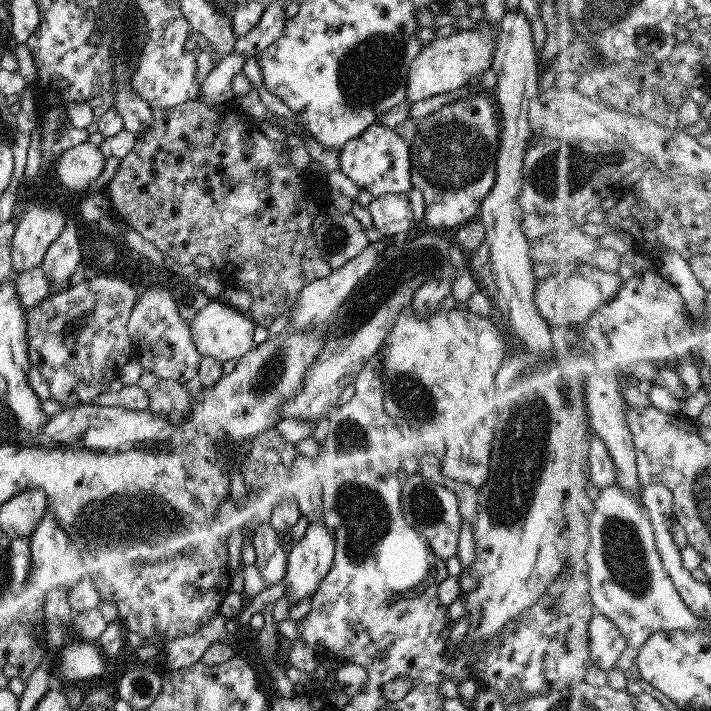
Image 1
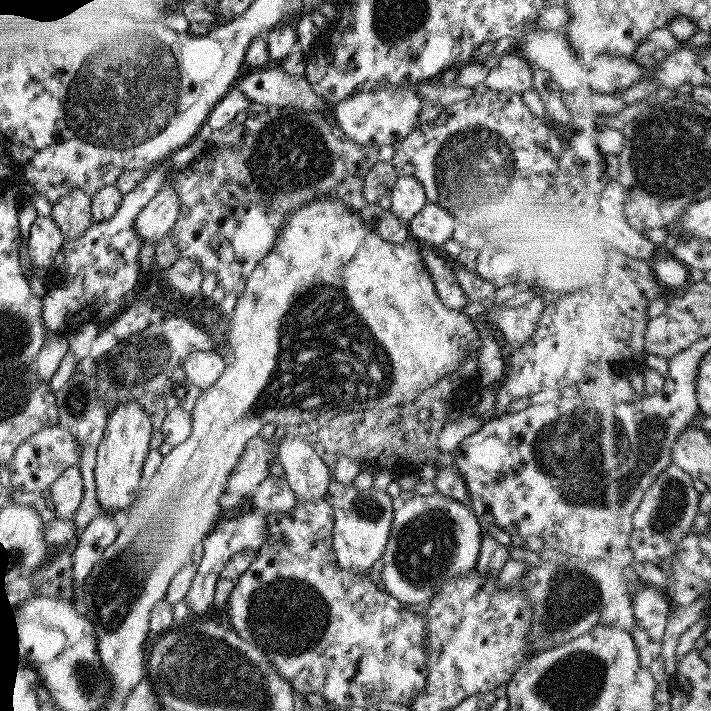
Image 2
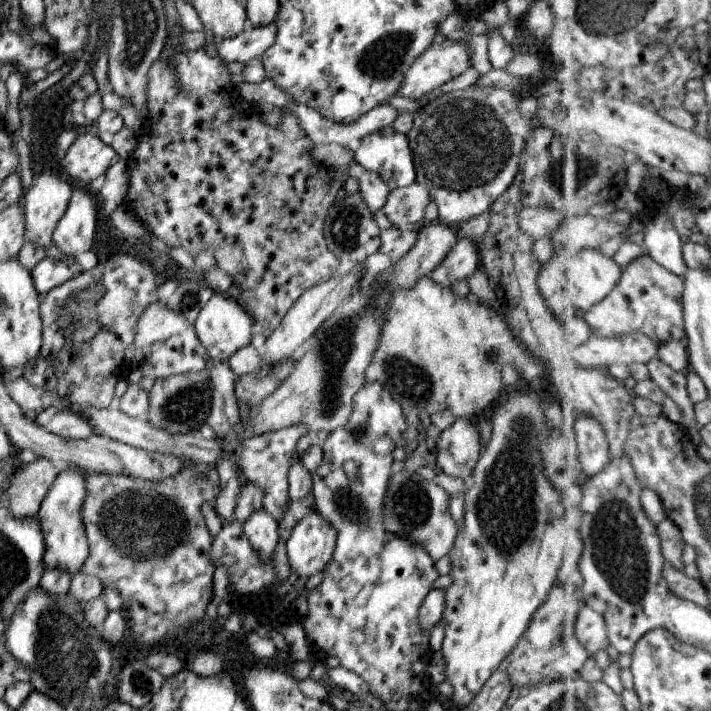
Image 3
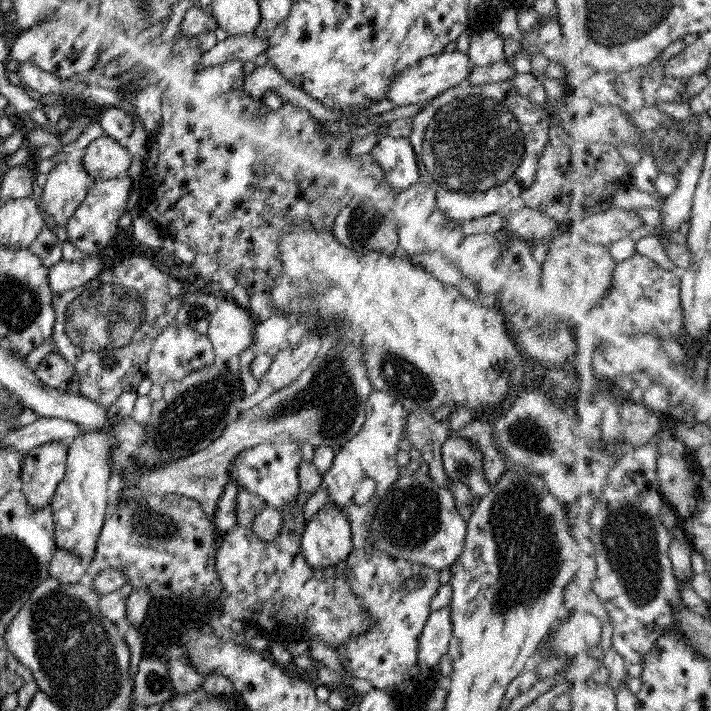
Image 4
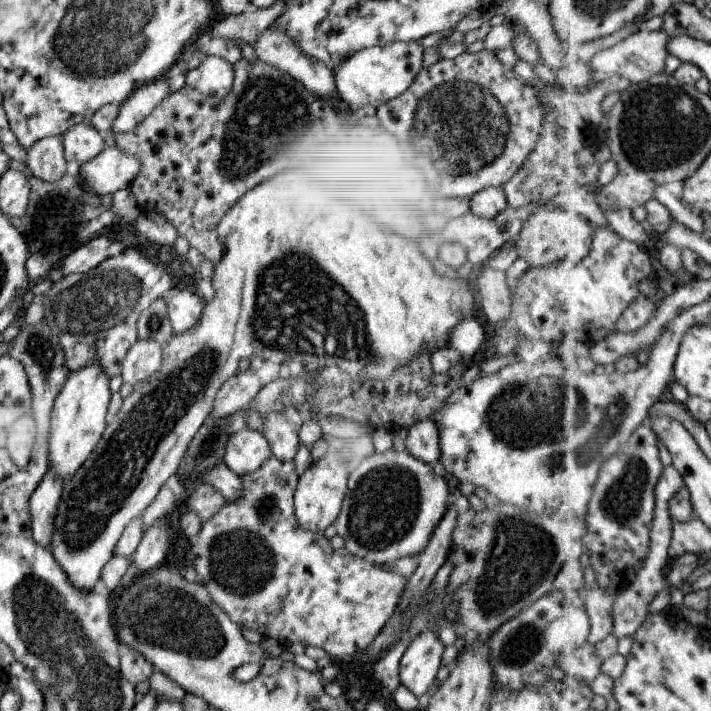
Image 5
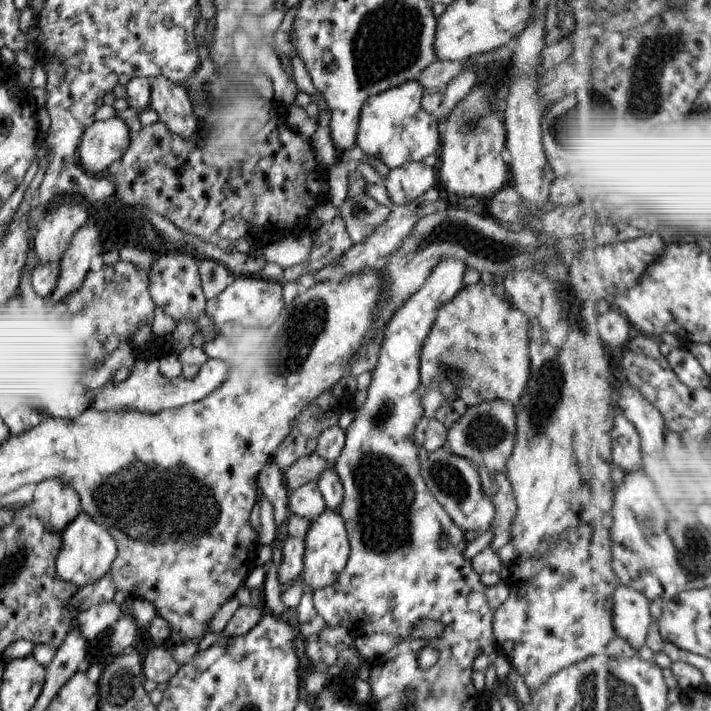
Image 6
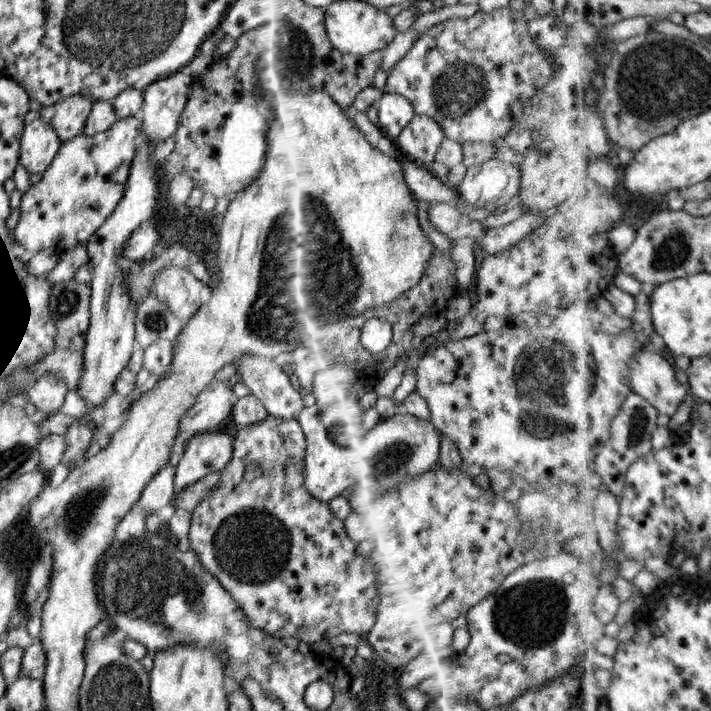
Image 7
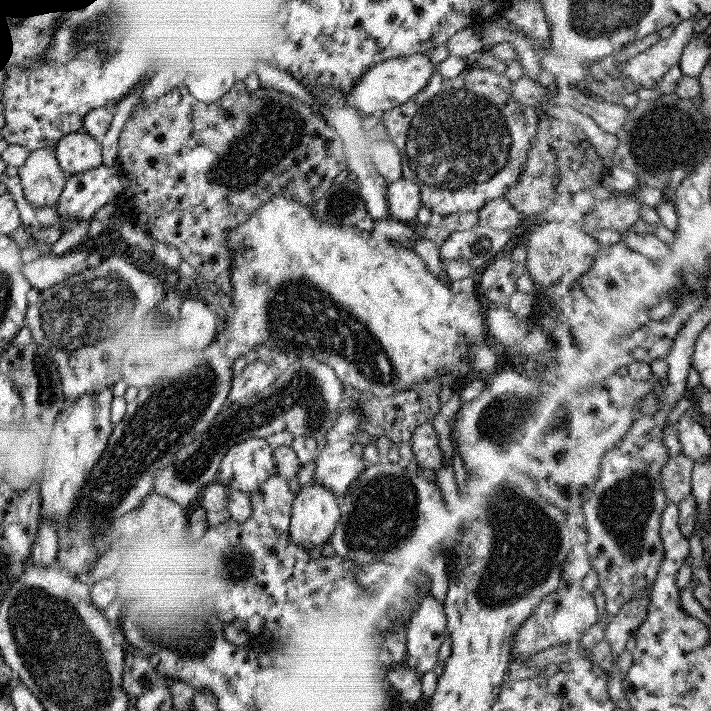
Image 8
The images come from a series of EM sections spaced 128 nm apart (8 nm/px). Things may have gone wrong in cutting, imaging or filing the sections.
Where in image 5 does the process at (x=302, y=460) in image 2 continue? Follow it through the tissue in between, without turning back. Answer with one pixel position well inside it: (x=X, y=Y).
(x=282, y=437)

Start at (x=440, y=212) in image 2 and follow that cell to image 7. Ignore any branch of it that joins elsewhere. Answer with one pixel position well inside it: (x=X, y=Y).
(x=421, y=141)

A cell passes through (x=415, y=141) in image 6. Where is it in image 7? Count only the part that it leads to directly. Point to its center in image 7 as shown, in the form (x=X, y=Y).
(x=395, y=113)

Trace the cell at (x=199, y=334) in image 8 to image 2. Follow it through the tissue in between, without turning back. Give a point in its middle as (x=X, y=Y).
(x=204, y=367)

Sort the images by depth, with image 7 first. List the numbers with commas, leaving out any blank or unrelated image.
7, 2, 5, 8, 4, 3, 1, 6

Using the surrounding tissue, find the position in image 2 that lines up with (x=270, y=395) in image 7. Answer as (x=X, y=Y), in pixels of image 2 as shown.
(x=292, y=466)

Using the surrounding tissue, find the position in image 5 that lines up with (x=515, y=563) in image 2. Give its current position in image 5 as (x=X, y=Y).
(x=469, y=523)

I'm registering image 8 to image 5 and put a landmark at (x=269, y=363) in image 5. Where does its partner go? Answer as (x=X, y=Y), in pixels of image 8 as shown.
(x=264, y=369)

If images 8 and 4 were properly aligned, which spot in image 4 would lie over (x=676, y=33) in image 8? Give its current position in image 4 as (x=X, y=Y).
(x=691, y=36)

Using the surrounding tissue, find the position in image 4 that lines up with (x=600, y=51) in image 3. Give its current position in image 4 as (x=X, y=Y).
(x=609, y=59)

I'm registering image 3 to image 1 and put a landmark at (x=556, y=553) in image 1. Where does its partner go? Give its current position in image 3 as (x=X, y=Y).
(x=549, y=555)

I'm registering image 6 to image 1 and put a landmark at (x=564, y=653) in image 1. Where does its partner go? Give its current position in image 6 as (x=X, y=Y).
(x=588, y=617)

